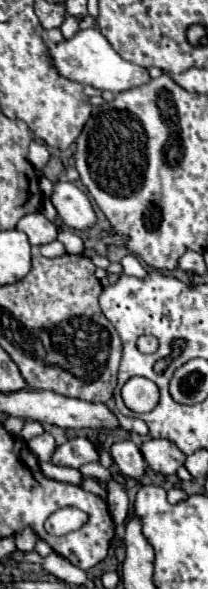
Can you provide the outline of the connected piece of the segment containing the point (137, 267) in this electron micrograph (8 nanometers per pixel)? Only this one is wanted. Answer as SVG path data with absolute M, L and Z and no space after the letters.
M134 255L122 257L120 263L122 263L122 273L124 275L134 275L134 277L140 277L140 279L146 275L146 269L140 265L140 261Z

